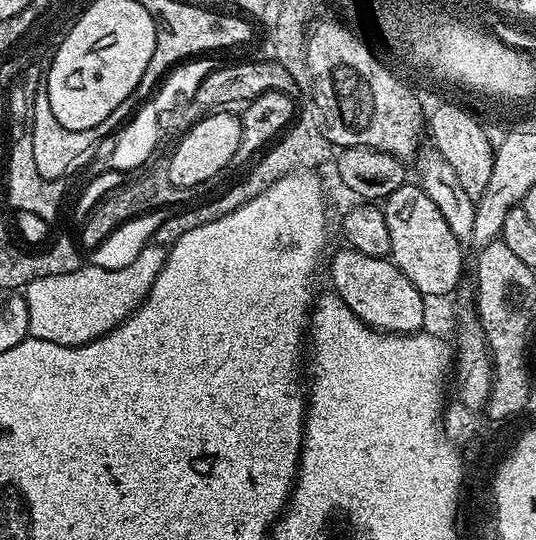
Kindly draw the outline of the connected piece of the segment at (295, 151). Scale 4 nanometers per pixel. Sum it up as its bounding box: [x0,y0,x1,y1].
[155,98,330,246]

